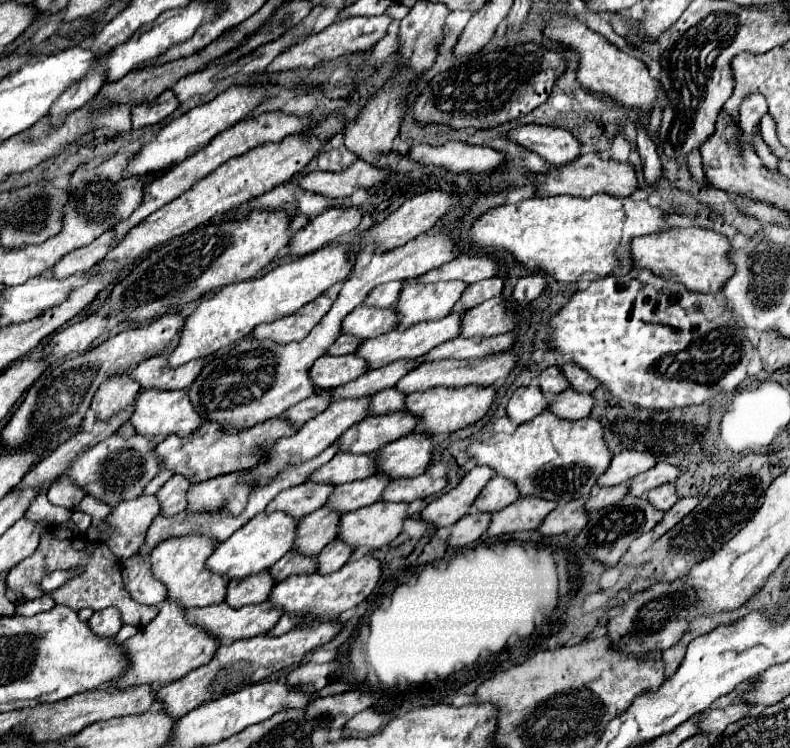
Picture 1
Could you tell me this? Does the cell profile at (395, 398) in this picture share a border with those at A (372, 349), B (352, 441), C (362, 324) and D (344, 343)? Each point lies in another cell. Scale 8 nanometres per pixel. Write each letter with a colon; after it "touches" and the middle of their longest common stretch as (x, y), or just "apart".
A: apart
B: touches (387, 413)
C: apart
D: apart

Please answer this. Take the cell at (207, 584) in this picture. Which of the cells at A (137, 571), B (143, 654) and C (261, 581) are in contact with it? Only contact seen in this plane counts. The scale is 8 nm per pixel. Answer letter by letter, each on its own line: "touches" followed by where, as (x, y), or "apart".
A: touches (156, 578)
B: touches (177, 601)
C: touches (226, 590)

